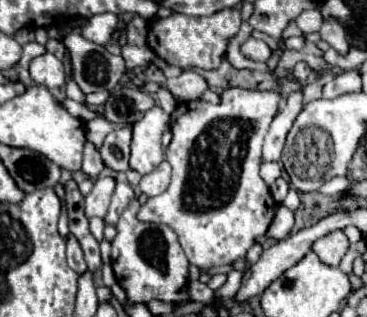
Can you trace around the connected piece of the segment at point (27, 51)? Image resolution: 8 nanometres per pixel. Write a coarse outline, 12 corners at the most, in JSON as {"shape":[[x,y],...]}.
{"shape":[[25,43],[19,65],[29,67],[29,61],[43,55],[45,47],[39,43]]}

